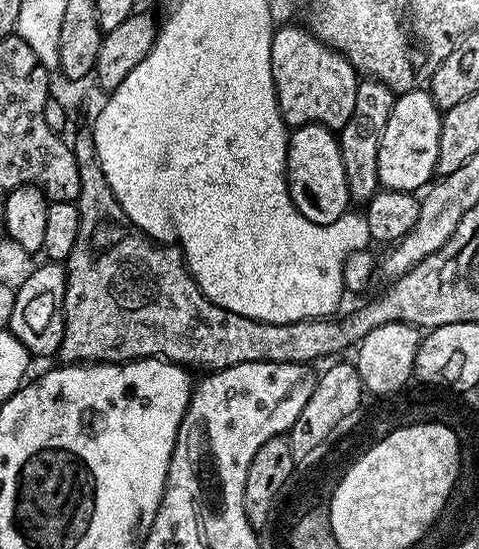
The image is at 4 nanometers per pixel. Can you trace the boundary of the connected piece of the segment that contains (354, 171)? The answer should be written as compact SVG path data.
M364 78L356 87L354 112L338 131L342 168L346 171L346 188L353 203L366 204L381 189L378 180L378 148L382 144L382 132L386 132L388 117L396 100L397 95L390 87L383 86L373 78Z

